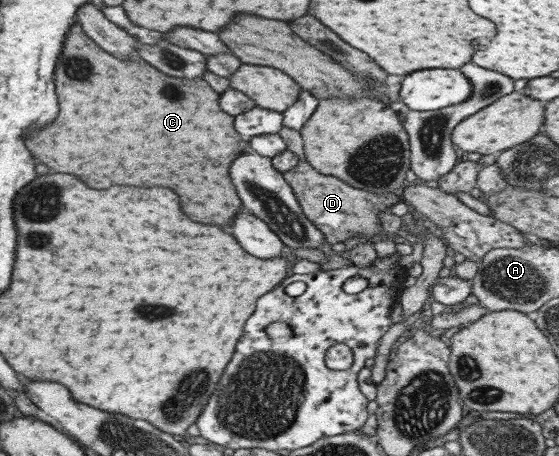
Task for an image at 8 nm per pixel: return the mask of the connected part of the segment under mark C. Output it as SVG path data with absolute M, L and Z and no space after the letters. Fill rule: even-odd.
M78 22L68 28L65 42L56 64L56 95L60 113L48 129L28 132L25 145L40 163L48 165L56 173L70 173L84 177L84 183L92 189L108 189L112 185L136 185L136 187L172 187L176 193L184 193L182 209L188 217L204 225L230 225L232 217L243 209L241 199L230 181L228 169L238 155L248 152L248 139L241 136L234 126L235 117L219 104L220 94L200 79L176 79L160 73L140 56L130 61L116 59L115 55L92 41ZM104 89L104 105L94 105L96 97ZM100 167L106 175L98 175Z

